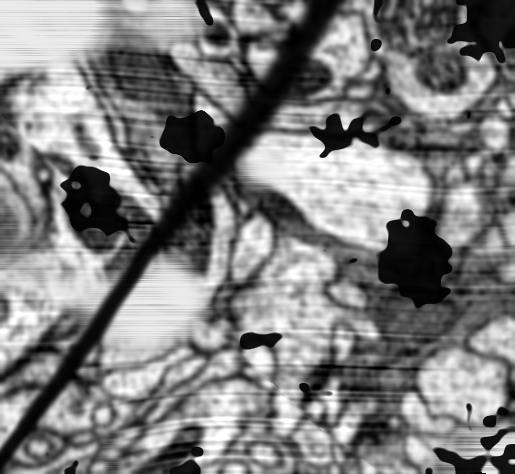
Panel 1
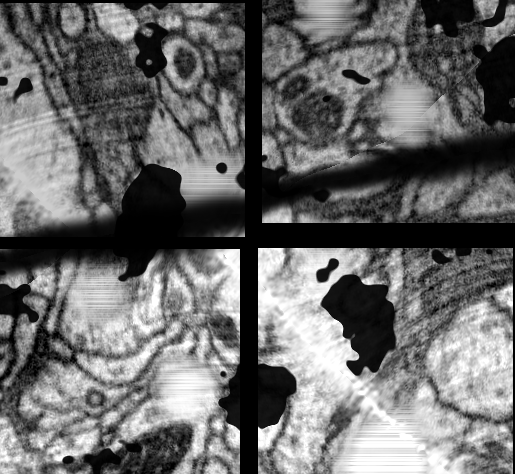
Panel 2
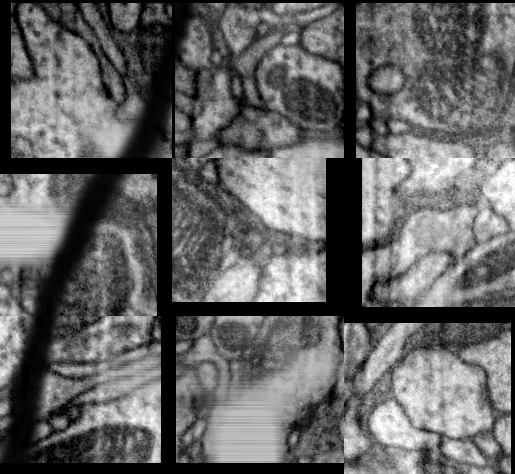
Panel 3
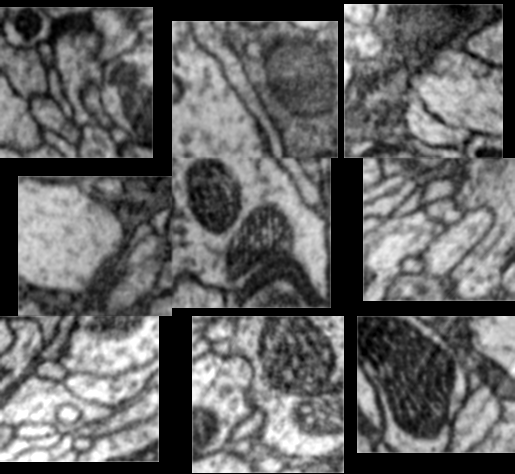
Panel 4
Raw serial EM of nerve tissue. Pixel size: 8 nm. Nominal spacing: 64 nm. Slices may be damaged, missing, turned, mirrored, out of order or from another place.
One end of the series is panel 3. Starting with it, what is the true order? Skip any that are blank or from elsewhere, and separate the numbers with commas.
3, 2, 4, 1

